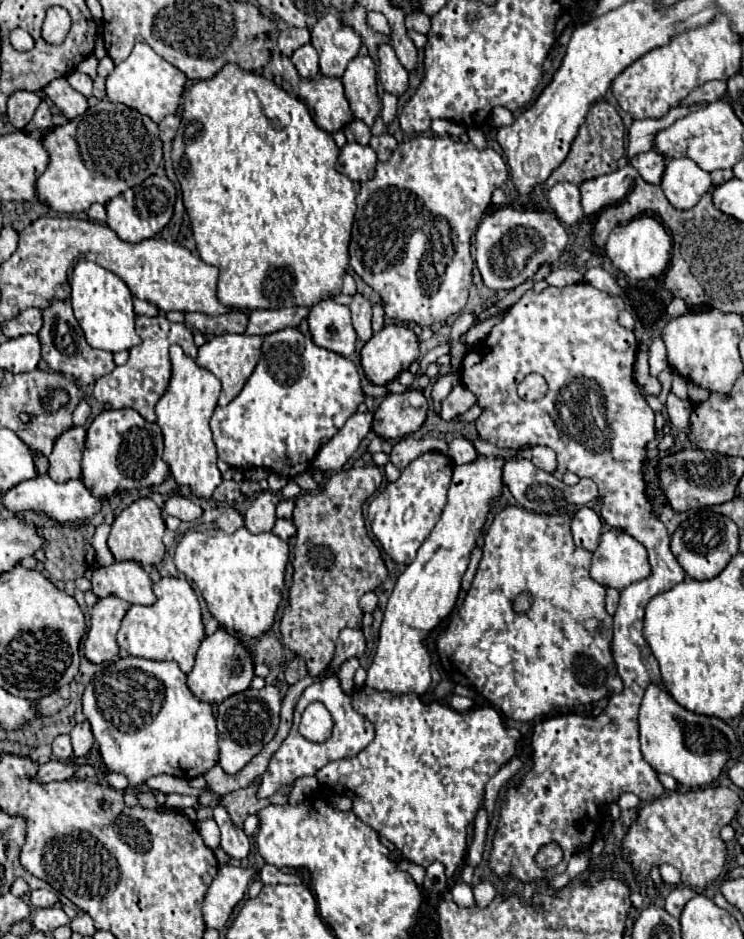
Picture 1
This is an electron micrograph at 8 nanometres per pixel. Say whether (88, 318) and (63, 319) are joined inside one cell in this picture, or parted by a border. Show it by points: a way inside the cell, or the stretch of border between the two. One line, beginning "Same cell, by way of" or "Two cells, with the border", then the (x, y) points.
Two cells, with the border (69, 299), (75, 319), (79, 322), (87, 343), (95, 349), (110, 351), (114, 354)

